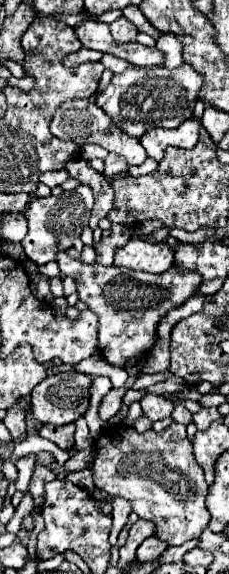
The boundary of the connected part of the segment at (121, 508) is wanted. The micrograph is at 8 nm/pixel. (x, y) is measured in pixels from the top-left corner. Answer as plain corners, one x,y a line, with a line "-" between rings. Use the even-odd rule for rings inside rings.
99,493
93,495
93,497
99,501
105,501
111,504
112,506
112,530
109,535
109,541
112,546
117,544
118,536
123,526
127,523
128,516
132,512
131,503
122,498
110,496
108,499
105,499

